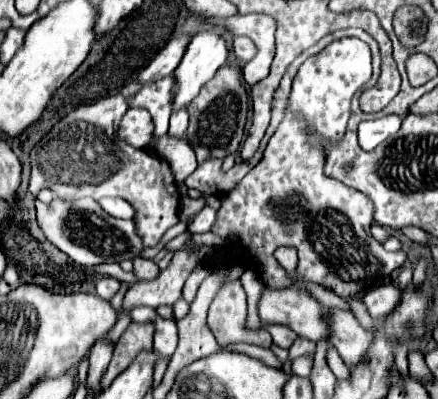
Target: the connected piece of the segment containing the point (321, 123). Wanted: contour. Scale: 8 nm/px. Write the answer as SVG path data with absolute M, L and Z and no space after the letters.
M359 38L335 40L327 48L323 48L317 56L307 58L303 62L303 66L299 68L293 80L287 114L283 122L279 124L279 128L275 130L275 134L271 136L261 162L235 186L233 192L225 194L221 200L221 208L217 212L217 222L213 226L213 232L219 234L221 238L227 238L231 234L233 246L229 246L225 254L215 256L207 262L213 272L227 274L225 266L231 266L233 262L241 266L249 266L251 262L251 268L257 270L257 274L267 286L285 288L285 286L291 286L291 280L287 280L285 270L273 258L273 252L279 246L293 246L297 248L297 254L299 254L299 266L297 266L299 278L327 286L337 296L345 298L345 296L353 296L353 294L367 290L371 284L375 284L377 280L385 278L395 268L401 268L405 264L407 254L403 250L387 252L369 234L369 226L373 222L371 218L373 206L369 204L369 198L345 186L343 182L325 176L323 172L325 150L321 144L313 142L313 136L323 138L327 142L339 142L343 138L347 120L351 116L351 98L369 80L371 80L371 52L369 52L369 46L361 42Z

